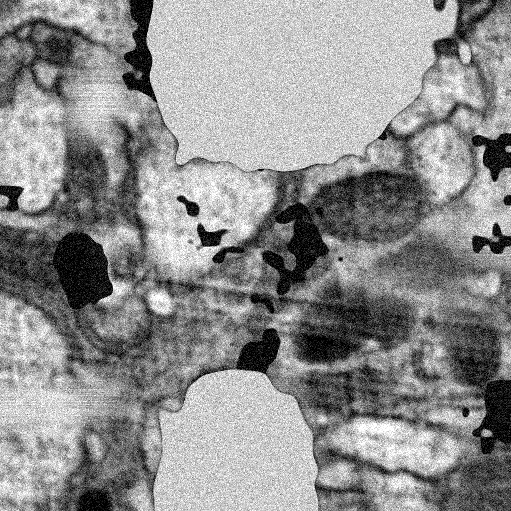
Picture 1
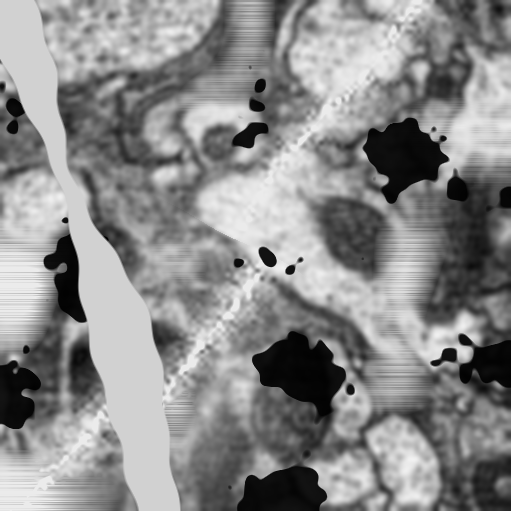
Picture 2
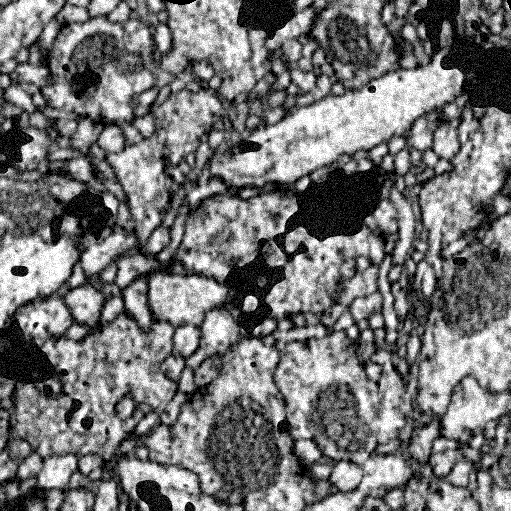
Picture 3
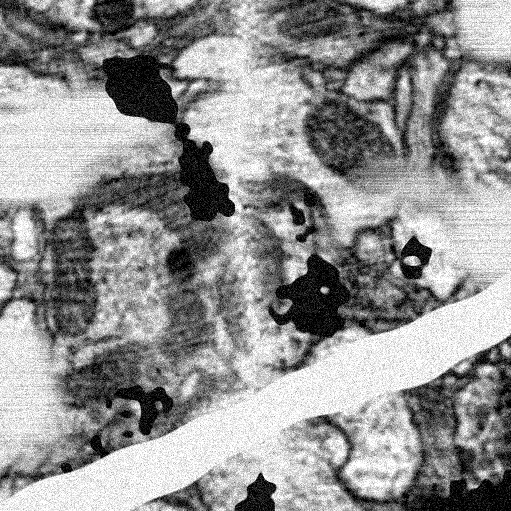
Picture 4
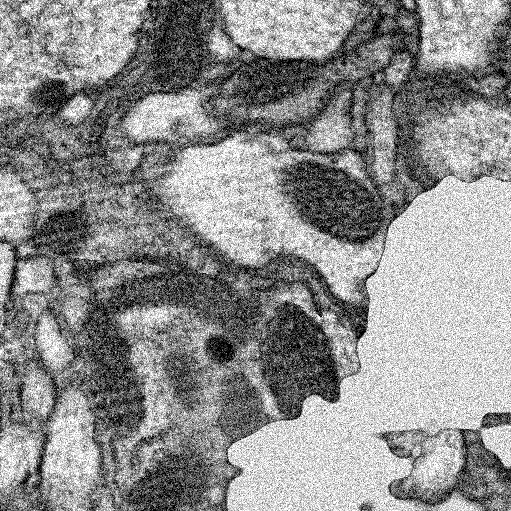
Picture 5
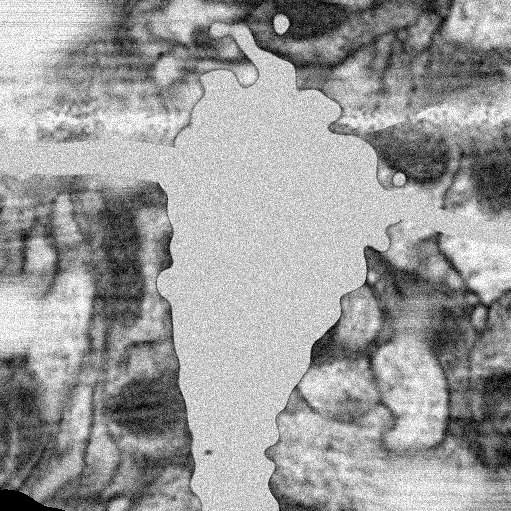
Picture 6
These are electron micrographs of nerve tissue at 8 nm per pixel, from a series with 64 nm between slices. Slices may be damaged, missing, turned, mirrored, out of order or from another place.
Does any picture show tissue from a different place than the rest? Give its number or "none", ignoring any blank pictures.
3

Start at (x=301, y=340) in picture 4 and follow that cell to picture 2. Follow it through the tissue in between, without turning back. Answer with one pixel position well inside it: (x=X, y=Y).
(x=346, y=477)

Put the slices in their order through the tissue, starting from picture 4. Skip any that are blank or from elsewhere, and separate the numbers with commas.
4, 5, 6, 1, 2

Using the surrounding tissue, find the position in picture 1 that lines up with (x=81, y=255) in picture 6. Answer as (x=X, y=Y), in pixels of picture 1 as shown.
(x=339, y=434)

